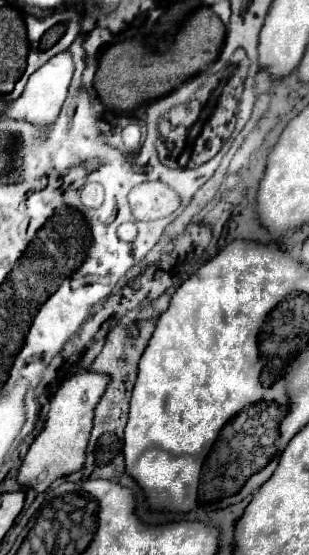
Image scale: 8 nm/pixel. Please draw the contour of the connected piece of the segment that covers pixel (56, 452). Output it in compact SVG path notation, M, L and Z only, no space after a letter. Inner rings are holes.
M78 371L72 379L68 379L60 385L60 389L56 391L56 395L50 403L46 425L36 435L34 443L30 445L28 455L24 457L20 471L18 471L18 483L22 487L32 487L36 493L42 493L56 479L82 469L88 437L92 431L94 407L100 401L100 397L104 395L106 385L108 385L108 377L100 375L100 373L92 373L92 371Z

